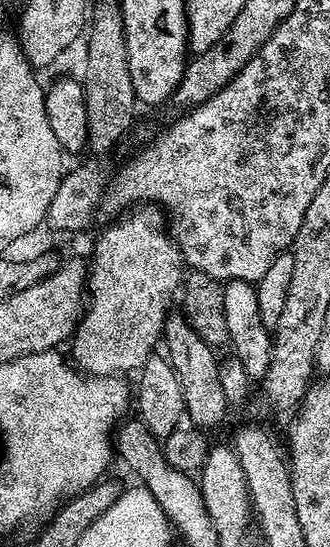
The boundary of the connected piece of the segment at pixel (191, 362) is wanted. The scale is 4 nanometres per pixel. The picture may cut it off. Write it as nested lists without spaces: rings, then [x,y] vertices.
[[[180,315],[169,316],[164,322],[162,349],[178,375],[178,383],[182,383],[182,399],[187,420],[201,430],[211,431],[230,409],[226,391],[222,391],[221,362],[216,361],[217,350],[211,349],[202,339],[202,335],[198,335],[198,331],[194,331],[194,327],[190,327],[190,323]]]

